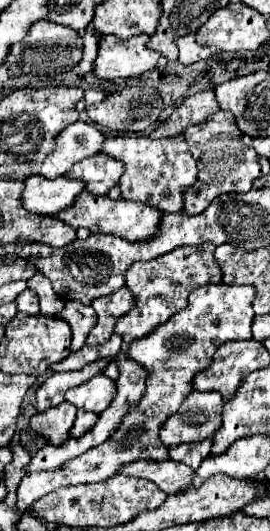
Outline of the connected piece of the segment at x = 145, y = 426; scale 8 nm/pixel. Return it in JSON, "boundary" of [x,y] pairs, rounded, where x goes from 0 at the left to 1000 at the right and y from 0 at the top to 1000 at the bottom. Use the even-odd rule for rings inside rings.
{"boundary":[[[837,533],[748,537],[726,548],[711,548],[711,563],[696,563],[696,578],[681,586],[652,589],[652,597],[637,597],[607,616],[593,616],[593,623],[570,623],[548,638],[526,642],[526,661],[519,646],[496,646],[489,672],[511,676],[511,684],[526,680],[556,702],[548,729],[533,751],[519,755],[519,766],[496,766],[474,778],[474,789],[459,789],[459,804],[444,804],[444,812],[430,812],[430,819],[415,819],[400,834],[326,846],[326,853],[267,864],[252,879],[230,879],[222,887],[96,895],[67,913],[59,962],[96,966],[133,940],[222,917],[363,910],[407,902],[452,876],[481,868],[511,864],[615,868],[622,842],[593,834],[585,819],[615,789],[637,785],[667,770],[667,759],[719,736],[719,710],[741,699],[770,695],[800,657],[830,642],[933,638],[933,605],[941,605],[933,556],[941,544],[926,537],[837,537]]]}

